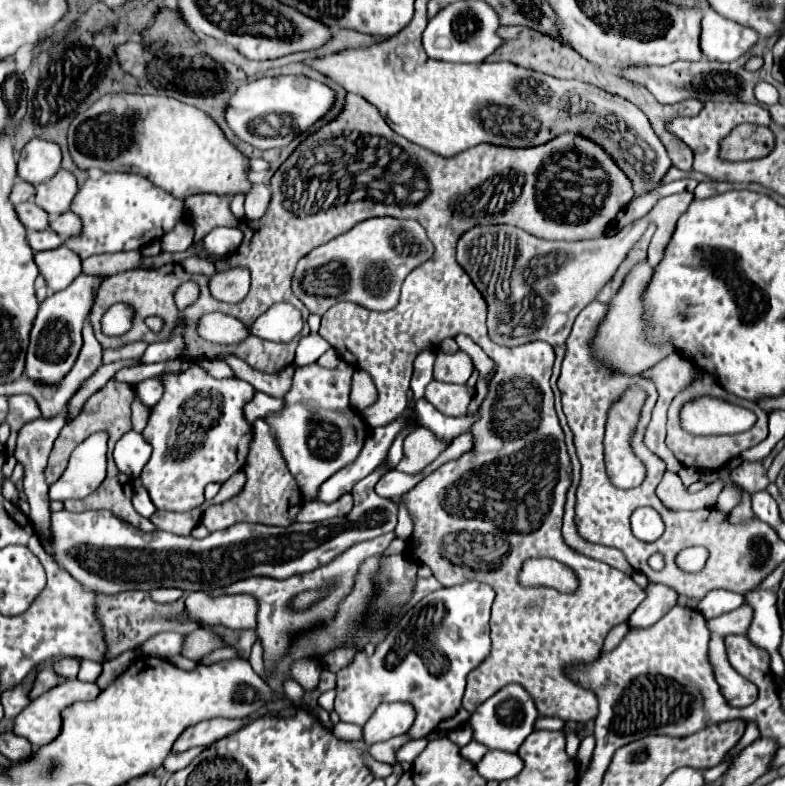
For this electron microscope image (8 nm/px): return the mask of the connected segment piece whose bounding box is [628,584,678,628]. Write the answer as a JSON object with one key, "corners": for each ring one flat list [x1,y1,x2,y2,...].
{"corners":[[650,584,644,602,630,614,630,628,644,628,658,622,678,602,678,592,662,584]]}

